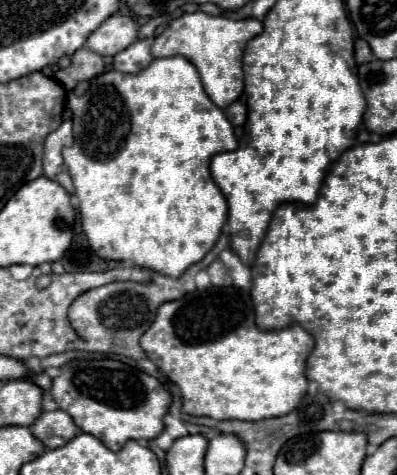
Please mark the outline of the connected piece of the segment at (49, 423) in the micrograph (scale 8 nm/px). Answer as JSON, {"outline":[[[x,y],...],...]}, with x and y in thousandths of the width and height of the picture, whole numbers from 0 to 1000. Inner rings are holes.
{"outline":[[[161,863],[111,867],[81,897],[81,909],[91,922],[106,922],[116,943],[146,943],[161,939],[171,926],[181,926],[202,905]]]}

